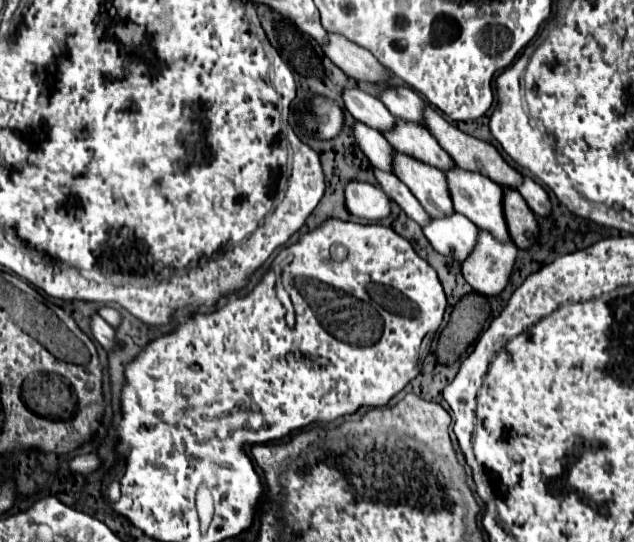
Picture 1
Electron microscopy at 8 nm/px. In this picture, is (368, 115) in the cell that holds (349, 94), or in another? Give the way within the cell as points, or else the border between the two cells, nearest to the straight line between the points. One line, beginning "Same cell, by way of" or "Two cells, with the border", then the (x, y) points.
Same cell, by way of (363, 114)

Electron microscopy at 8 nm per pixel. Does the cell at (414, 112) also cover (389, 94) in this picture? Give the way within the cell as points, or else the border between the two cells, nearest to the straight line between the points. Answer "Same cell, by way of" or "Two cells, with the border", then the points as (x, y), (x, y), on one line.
Same cell, by way of (404, 104)

